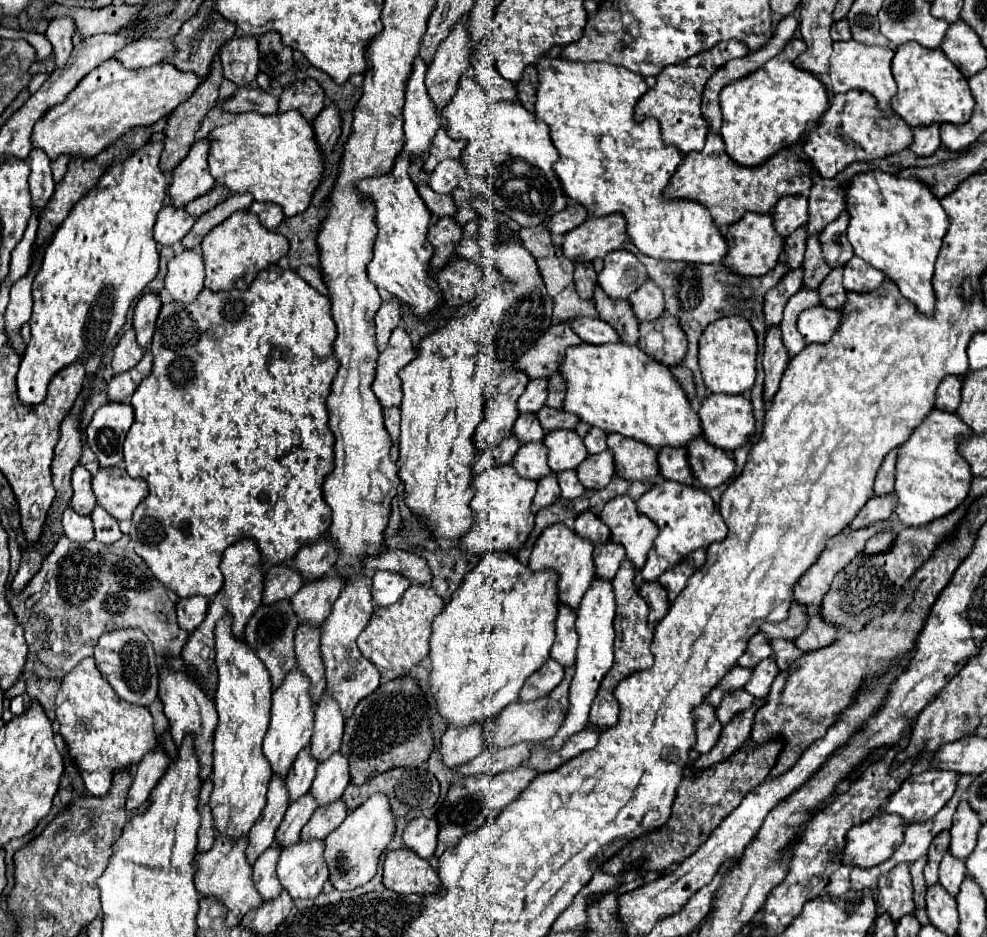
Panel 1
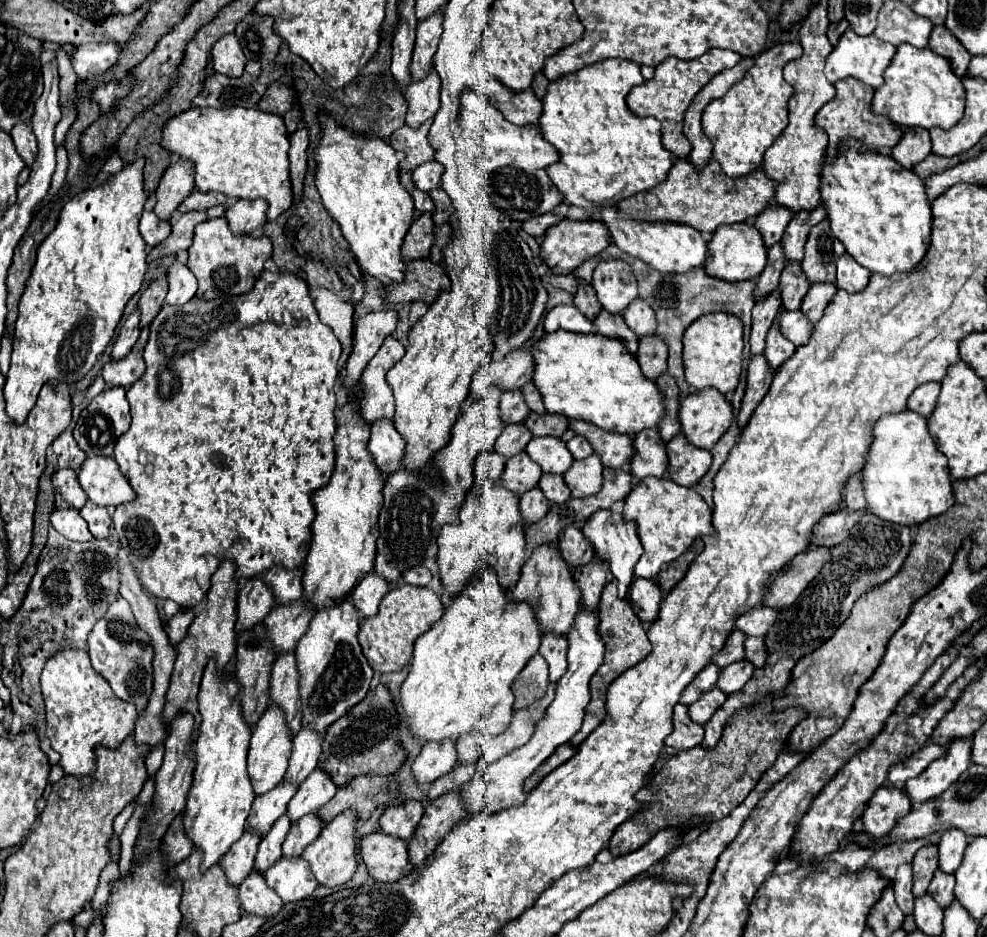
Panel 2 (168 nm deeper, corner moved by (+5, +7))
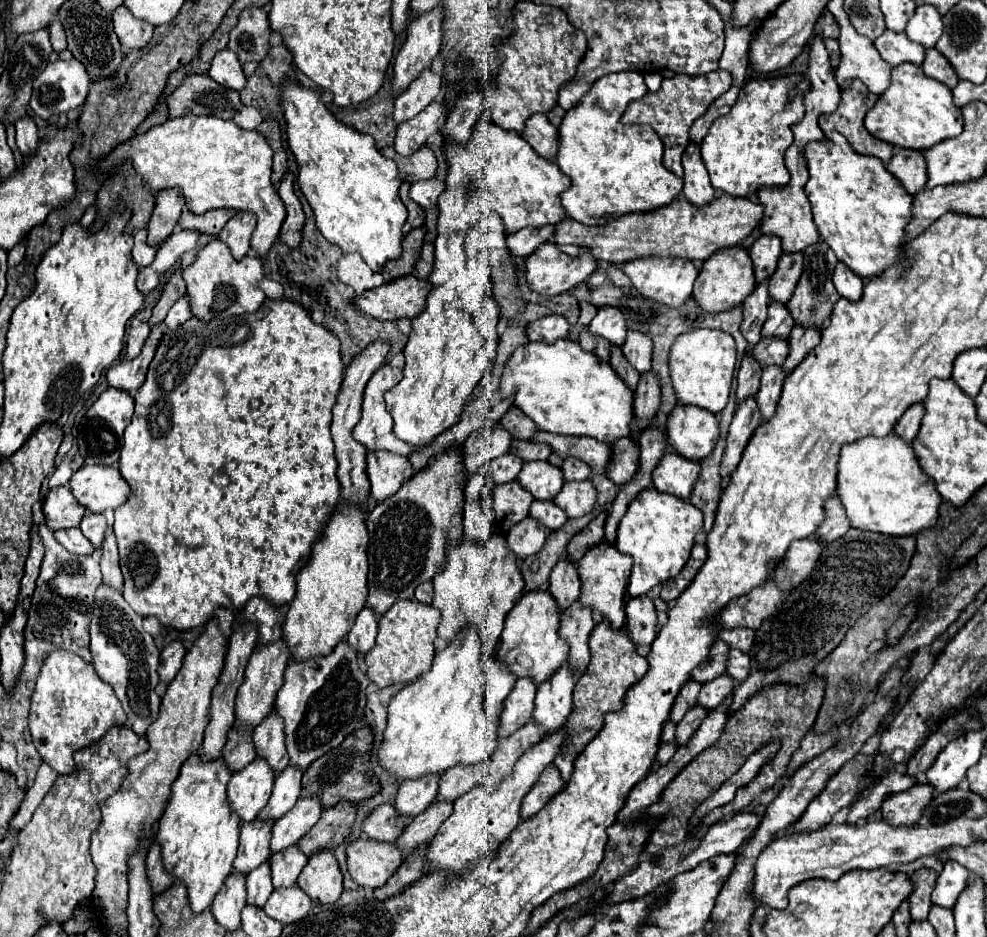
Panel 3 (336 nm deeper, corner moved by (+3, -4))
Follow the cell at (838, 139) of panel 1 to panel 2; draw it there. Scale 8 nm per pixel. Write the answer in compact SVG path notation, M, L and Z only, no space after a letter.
M845 78L839 80L835 84L835 98L825 104L815 117L815 124L819 128L824 129L828 134L829 144L827 148L827 158L833 160L837 156L837 144L843 136L853 136L865 142L863 150L871 148L871 150L891 150L893 144L897 144L901 140L901 130L893 124L889 124L889 120L885 116L873 116L871 114L871 98L875 94L873 88L869 88L867 84L863 84L857 78Z

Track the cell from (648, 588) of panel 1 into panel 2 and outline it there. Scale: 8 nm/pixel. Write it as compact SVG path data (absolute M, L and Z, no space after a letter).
M635 578L629 586L629 602L643 622L655 622L659 616L661 588L647 578Z

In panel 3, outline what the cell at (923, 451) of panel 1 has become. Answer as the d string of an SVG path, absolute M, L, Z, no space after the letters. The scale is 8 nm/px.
M915 403L905 411L903 419L899 419L895 427L897 435L891 433L887 437L863 437L841 449L837 493L843 499L853 527L883 535L917 535L919 531L937 525L943 497L933 485L935 481L921 469L913 445L907 443L919 433L923 415L923 403Z

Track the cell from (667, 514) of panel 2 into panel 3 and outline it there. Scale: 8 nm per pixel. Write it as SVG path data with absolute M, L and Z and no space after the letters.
M655 489L641 491L627 507L619 529L615 545L619 551L629 553L633 557L633 571L627 585L629 597L645 595L653 585L665 583L673 575L677 575L691 555L691 547L695 545L695 537L703 529L703 513L685 499L679 499L669 493L659 493Z

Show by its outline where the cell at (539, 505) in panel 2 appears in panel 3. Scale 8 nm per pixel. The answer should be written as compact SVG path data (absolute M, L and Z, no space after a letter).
M525 517L507 531L507 545L519 559L539 553L547 537L547 529L533 517Z

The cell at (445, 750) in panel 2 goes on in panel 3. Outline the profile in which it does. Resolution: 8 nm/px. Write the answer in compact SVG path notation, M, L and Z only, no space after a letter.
M431 773L431 775L419 777L419 779L403 781L393 805L399 809L399 813L409 815L409 817L423 813L437 799L439 779L441 779L441 773L437 773L437 775Z

